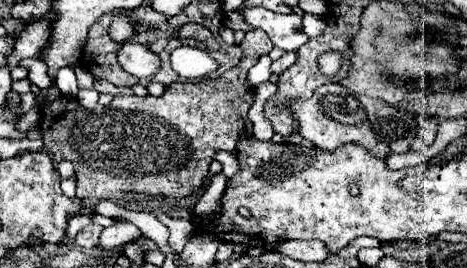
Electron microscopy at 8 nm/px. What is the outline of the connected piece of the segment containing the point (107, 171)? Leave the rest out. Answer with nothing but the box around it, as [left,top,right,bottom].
[39,30,273,200]

